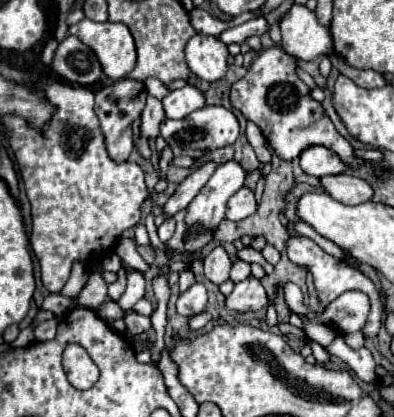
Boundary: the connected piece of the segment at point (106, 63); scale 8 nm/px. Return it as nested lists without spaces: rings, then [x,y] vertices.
[[[81,19],[77,25],[69,27],[69,33],[97,53],[103,73],[113,81],[123,79],[133,71],[137,53],[133,37],[129,29],[125,29],[125,25]]]

